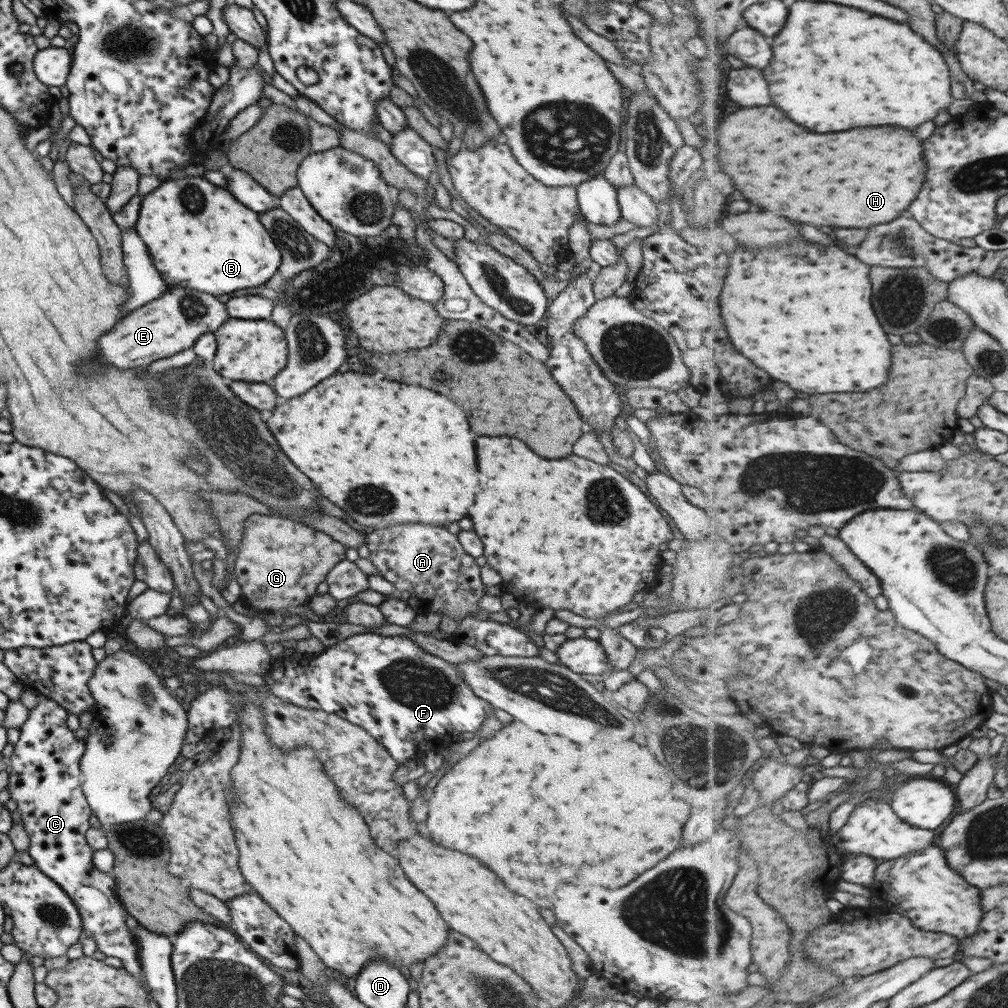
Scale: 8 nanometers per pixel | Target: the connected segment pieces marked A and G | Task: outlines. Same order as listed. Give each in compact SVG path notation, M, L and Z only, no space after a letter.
M397 524L387 528L375 529L371 534L364 535L370 552L372 564L379 570L379 574L396 587L396 593L402 601L415 609L424 600L442 602L442 606L457 608L458 617L476 616L481 614L480 598L485 594L481 582L480 566L476 564L474 556L467 554L457 536L451 534L446 527L430 526L428 524Z
M252 514L250 518L246 518L246 530L244 530L244 540L240 544L240 550L238 550L238 558L236 558L236 568L234 568L234 576L240 584L241 600L244 604L252 606L254 610L264 611L264 612L274 612L277 610L289 610L289 606L298 606L299 604L307 604L315 594L316 588L322 582L325 582L329 570L338 564L343 558L346 559L347 548L343 547L340 542L335 542L328 534L324 532L315 530L305 526L300 522L292 520L292 518L278 518L278 516L262 516L262 514Z

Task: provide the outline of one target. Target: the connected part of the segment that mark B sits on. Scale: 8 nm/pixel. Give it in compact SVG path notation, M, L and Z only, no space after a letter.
M202 177L170 178L144 195L135 229L169 287L186 284L222 296L268 282L280 266L280 250L260 224L258 214L240 204L228 190Z

